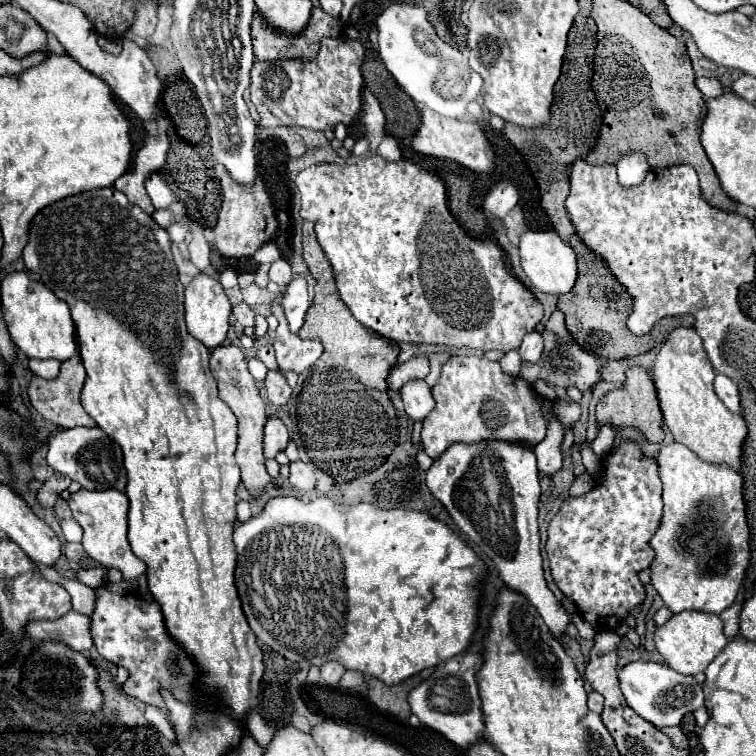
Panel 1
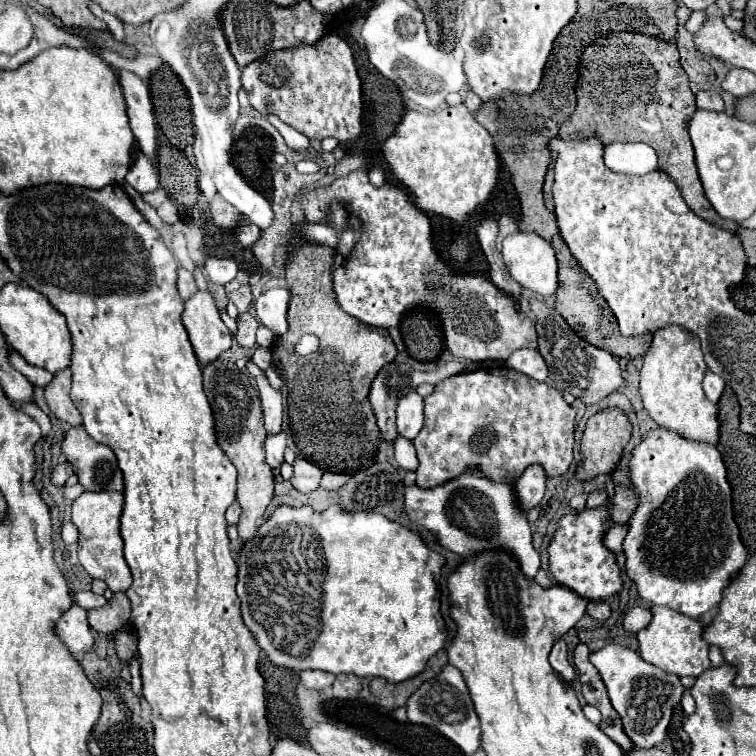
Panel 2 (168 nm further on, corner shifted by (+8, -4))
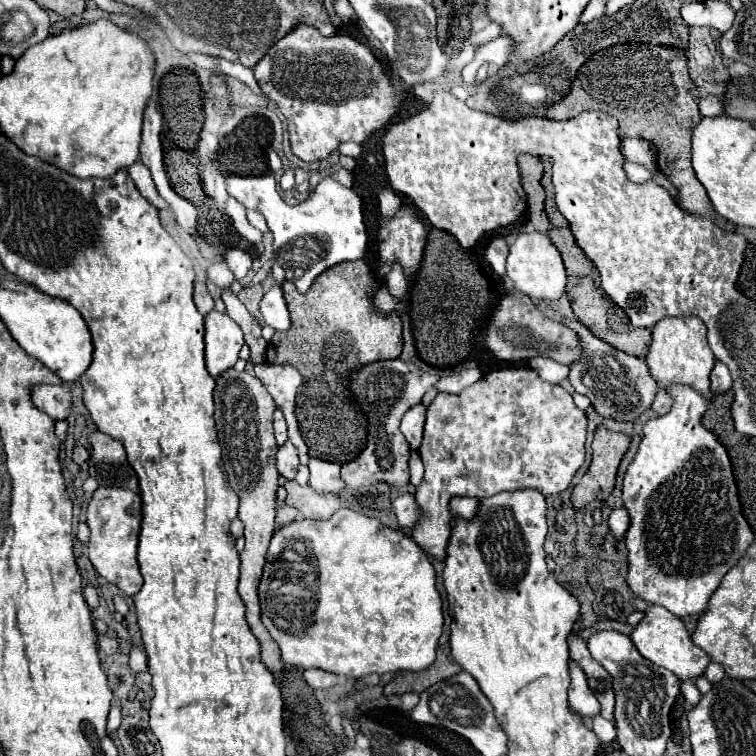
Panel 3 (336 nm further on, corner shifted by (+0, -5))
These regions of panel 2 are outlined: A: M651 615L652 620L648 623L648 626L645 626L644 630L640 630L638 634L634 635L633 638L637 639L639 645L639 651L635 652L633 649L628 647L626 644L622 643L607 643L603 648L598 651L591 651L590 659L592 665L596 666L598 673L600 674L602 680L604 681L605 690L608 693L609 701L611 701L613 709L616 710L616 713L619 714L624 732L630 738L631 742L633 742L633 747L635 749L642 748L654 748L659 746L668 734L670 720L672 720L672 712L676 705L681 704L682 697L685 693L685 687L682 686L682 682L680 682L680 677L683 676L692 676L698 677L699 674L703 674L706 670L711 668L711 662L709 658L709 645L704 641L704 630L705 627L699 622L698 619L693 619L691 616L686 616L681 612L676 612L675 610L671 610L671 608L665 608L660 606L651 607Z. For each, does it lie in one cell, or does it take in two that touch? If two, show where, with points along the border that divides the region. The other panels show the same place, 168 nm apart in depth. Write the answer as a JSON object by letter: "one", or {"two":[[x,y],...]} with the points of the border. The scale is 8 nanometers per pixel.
{"A":{"two":[[638,652],[646,661],[679,677]]}}

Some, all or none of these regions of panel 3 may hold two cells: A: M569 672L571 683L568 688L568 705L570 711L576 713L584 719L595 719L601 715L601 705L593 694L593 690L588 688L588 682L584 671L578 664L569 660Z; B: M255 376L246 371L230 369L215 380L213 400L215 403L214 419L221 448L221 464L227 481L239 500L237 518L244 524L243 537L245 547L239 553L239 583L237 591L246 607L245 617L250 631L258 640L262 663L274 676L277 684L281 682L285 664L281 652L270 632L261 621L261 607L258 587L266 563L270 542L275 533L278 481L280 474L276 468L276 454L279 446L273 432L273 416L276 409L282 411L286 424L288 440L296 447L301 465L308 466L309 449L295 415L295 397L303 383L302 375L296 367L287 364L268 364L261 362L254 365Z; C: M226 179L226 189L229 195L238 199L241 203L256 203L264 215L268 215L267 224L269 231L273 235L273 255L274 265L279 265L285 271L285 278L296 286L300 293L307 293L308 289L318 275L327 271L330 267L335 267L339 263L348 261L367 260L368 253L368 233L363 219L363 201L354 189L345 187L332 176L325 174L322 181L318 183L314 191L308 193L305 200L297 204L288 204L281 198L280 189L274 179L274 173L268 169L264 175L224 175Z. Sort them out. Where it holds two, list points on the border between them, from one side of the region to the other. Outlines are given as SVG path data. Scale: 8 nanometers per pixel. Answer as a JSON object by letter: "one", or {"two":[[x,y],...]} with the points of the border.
{"A":"one","B":{"two":[[255,375],[267,392],[277,408]]},"C":"one"}

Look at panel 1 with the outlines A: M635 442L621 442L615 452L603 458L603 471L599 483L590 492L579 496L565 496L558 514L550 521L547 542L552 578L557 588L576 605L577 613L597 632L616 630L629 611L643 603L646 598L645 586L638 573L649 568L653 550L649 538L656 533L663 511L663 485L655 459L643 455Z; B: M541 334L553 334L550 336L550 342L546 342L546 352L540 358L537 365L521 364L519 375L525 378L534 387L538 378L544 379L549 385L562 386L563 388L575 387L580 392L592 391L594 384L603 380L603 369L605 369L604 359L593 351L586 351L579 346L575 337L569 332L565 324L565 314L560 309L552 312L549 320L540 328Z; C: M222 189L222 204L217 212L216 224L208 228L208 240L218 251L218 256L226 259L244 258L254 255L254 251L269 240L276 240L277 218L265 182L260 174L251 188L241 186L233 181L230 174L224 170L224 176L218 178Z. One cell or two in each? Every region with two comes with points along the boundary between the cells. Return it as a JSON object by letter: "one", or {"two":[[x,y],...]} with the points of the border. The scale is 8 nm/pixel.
{"A":"one","B":"one","C":"one"}

